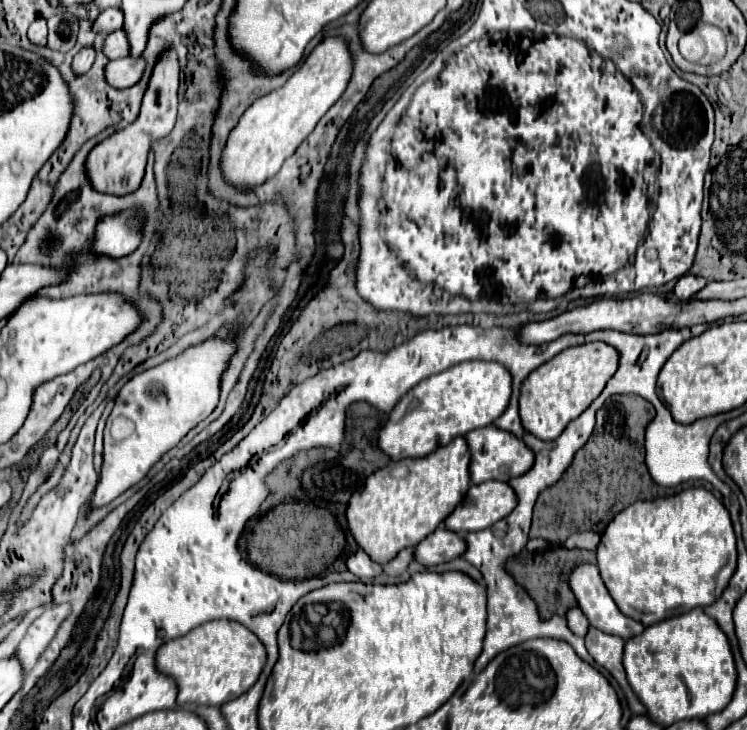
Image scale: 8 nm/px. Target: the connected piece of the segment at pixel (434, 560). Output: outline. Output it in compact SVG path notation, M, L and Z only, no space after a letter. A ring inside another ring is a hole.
M438 527L434 535L428 535L426 539L422 539L422 543L418 543L418 547L414 547L414 559L424 567L432 567L456 559L464 551L466 551L466 543L460 535L446 531L444 527Z

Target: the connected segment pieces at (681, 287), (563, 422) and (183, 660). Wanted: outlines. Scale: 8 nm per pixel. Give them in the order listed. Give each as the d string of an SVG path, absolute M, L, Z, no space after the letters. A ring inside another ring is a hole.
M684 275L678 279L676 287L674 287L674 293L680 301L686 301L690 299L696 291L700 291L708 281L704 277L698 277L698 275Z
M602 341L586 343L560 351L550 363L542 363L538 371L524 379L518 397L518 413L526 433L536 435L542 441L554 441L566 425L576 419L606 387L606 381L618 369L618 351Z
M224 619L202 623L188 635L162 643L156 651L156 669L168 677L172 675L178 685L178 705L224 705L256 683L264 663L266 649L254 633L236 621Z

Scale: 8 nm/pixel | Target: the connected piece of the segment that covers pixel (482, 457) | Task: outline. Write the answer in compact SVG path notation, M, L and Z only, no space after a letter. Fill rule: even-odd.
M492 425L482 427L478 431L468 431L464 439L470 445L470 481L474 485L490 479L498 479L498 481L514 479L524 471L528 471L534 463L534 453L518 437L514 437L508 431L496 429Z

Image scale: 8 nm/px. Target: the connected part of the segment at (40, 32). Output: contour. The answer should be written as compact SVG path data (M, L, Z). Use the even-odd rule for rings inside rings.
M36 19L28 29L28 39L34 45L46 45L46 35L48 35L48 29L46 29L46 21L44 19Z

